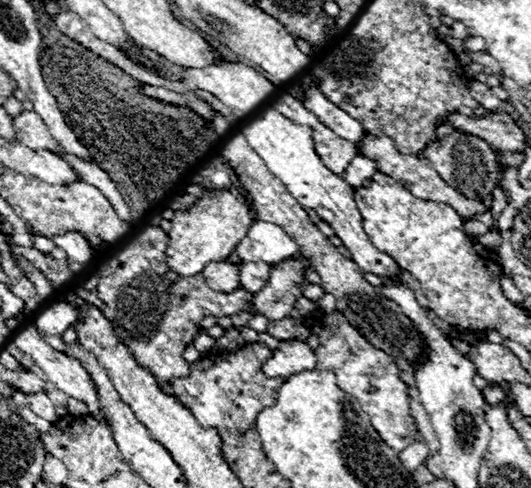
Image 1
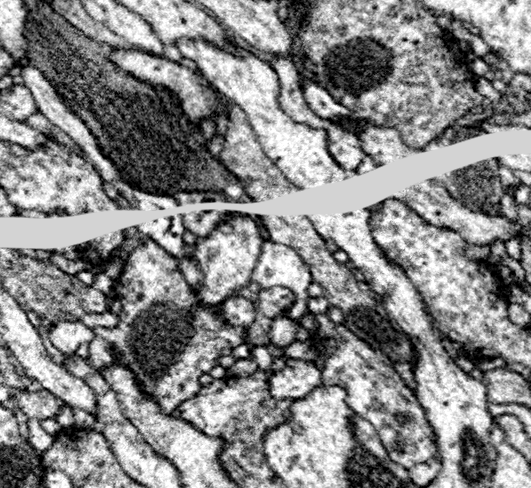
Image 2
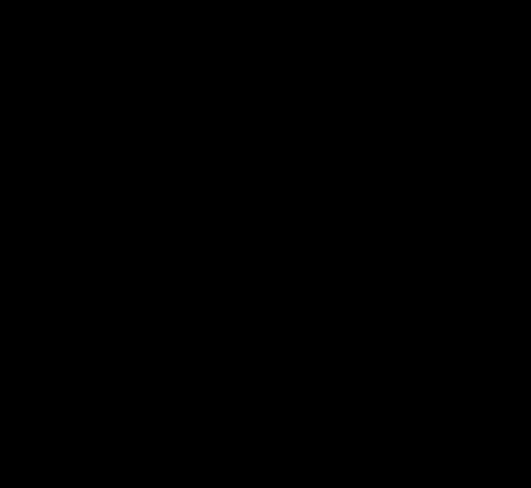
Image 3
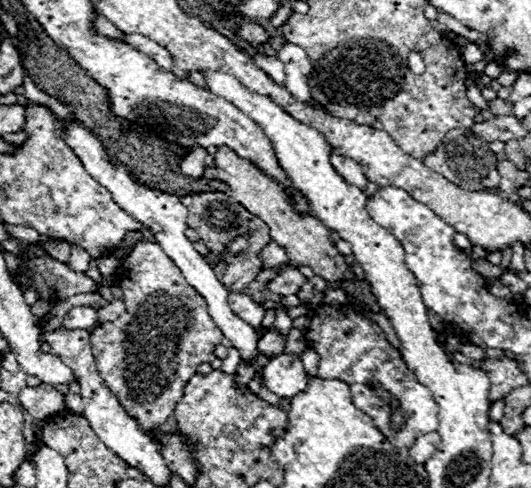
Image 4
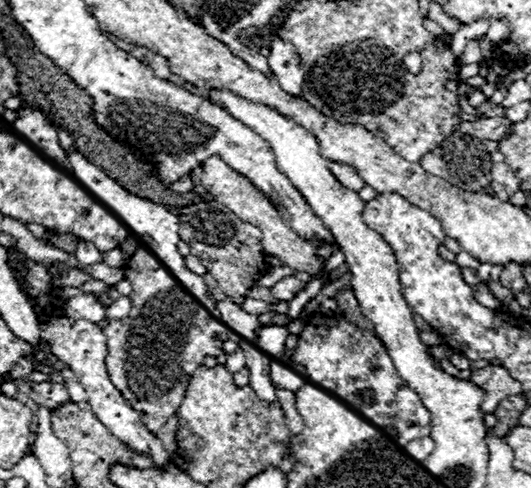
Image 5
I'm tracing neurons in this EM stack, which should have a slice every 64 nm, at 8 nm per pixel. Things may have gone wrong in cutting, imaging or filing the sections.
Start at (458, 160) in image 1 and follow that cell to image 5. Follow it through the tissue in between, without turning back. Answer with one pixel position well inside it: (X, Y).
(463, 160)

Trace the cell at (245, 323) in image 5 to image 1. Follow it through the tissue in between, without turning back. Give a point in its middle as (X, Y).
(224, 277)

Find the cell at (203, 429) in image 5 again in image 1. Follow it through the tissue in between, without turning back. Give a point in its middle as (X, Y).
(226, 392)

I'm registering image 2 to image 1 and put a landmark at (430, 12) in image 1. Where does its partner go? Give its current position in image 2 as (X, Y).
(440, 14)

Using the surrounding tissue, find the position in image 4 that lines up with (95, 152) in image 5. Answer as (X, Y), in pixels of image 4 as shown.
(105, 140)

